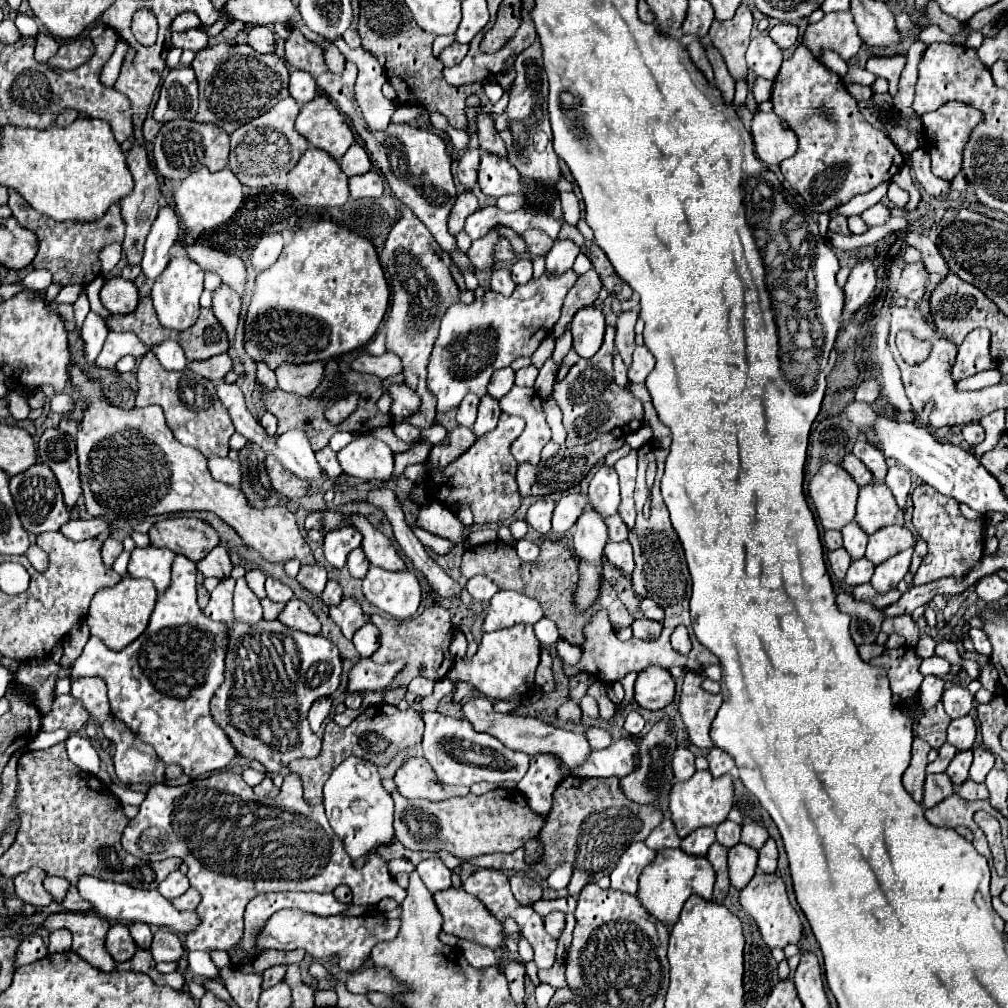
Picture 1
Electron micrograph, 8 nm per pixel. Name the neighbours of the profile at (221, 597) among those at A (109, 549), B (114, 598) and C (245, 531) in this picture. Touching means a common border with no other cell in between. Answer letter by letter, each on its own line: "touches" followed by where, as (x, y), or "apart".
A: apart
B: apart
C: apart

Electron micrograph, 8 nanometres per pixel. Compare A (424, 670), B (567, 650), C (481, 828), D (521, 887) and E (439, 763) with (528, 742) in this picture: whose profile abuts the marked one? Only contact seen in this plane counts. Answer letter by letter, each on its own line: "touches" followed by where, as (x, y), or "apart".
A: apart
B: apart
C: apart
D: apart
E: touches (495, 738)

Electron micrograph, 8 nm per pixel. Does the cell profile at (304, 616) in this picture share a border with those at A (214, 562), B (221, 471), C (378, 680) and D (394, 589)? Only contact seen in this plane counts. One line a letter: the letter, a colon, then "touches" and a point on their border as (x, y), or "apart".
A: apart
B: apart
C: apart
D: apart

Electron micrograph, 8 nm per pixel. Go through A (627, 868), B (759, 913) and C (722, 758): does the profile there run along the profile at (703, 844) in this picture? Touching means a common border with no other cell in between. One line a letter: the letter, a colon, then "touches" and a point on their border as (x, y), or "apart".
A: apart
B: apart
C: apart

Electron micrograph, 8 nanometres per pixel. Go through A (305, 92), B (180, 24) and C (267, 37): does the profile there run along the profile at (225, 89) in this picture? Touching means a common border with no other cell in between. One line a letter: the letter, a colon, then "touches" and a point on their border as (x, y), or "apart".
A: touches (288, 83)
B: apart
C: touches (259, 52)

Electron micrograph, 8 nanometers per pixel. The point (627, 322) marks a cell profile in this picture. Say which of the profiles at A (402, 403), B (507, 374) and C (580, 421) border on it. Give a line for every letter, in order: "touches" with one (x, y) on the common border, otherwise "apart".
A: apart
B: apart
C: touches (614, 339)

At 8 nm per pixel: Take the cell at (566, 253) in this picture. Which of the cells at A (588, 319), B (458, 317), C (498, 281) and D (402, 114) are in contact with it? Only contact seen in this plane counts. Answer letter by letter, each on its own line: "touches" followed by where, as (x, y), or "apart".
A: apart
B: touches (558, 275)
C: apart
D: apart

